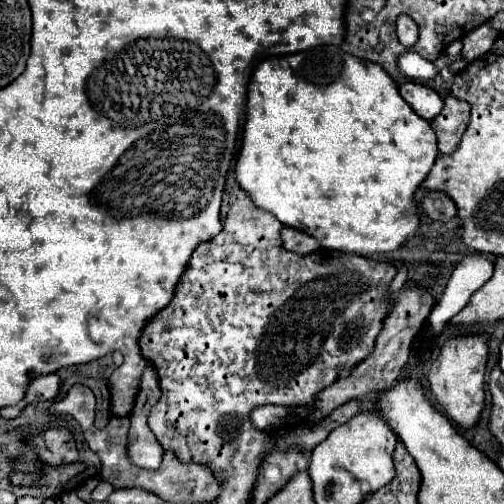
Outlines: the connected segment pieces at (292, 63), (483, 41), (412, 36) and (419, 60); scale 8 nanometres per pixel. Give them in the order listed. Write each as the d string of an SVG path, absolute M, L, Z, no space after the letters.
M314 47L308 51L292 53L292 55L278 55L266 57L260 61L250 77L248 83L248 101L246 101L246 123L242 131L242 147L234 165L234 179L242 191L254 201L258 209L272 213L282 225L300 229L318 239L322 249L338 249L356 255L366 253L390 253L396 251L416 229L418 229L418 209L414 203L414 189L420 187L424 177L428 175L430 167L434 165L438 155L436 149L436 135L428 121L412 111L410 105L400 97L396 83L380 65L372 61L362 61L350 53L340 53L338 47Z
M478 25L476 29L472 29L472 33L468 33L464 37L464 49L462 49L462 57L466 61L474 61L478 57L484 57L490 47L492 47L492 41L496 41L498 37L498 31L494 31L490 25Z
M398 17L396 21L396 33L399 41L405 47L412 47L419 38L418 26L410 17Z
M406 51L404 55L400 55L397 64L402 73L406 73L408 77L414 79L432 79L436 77L436 65L430 61L424 61L424 57L420 57L418 53Z

